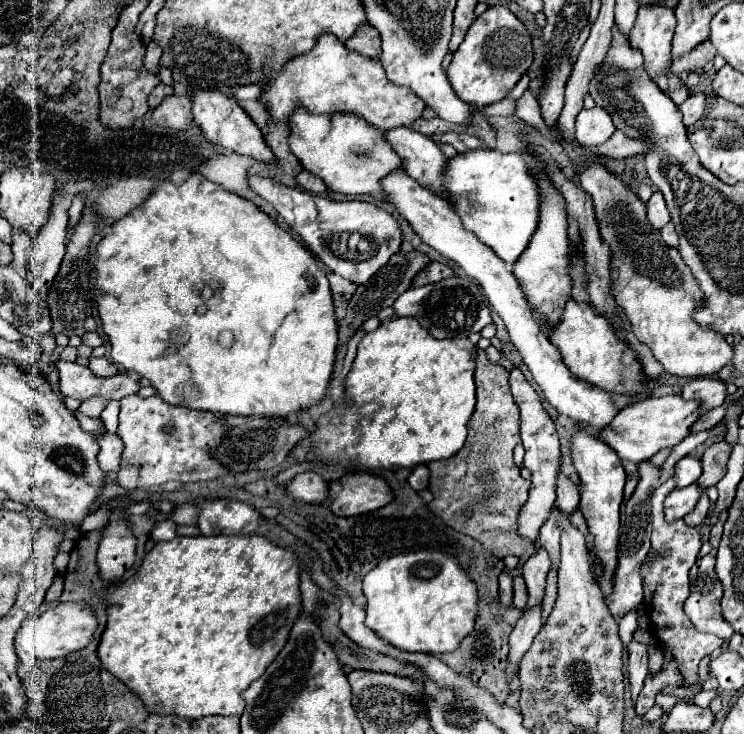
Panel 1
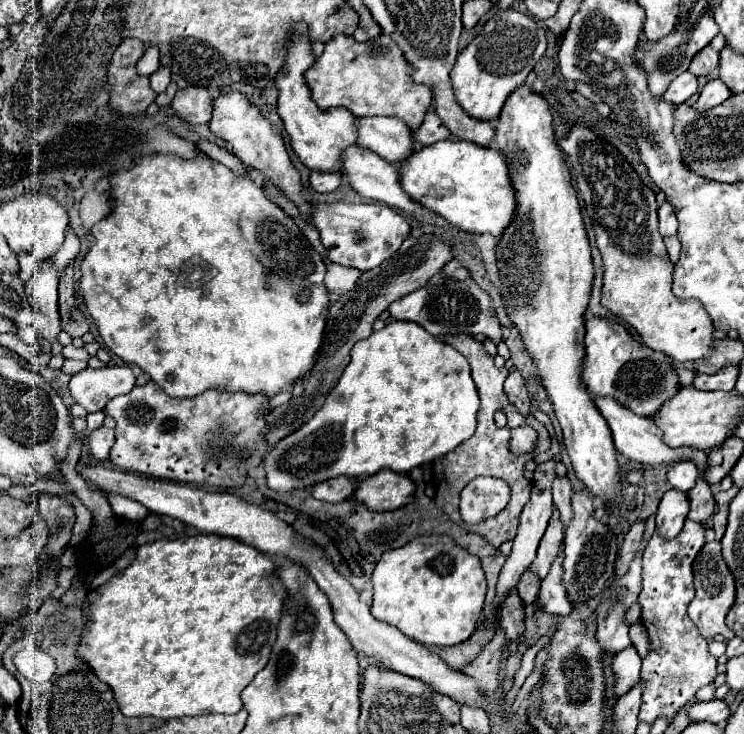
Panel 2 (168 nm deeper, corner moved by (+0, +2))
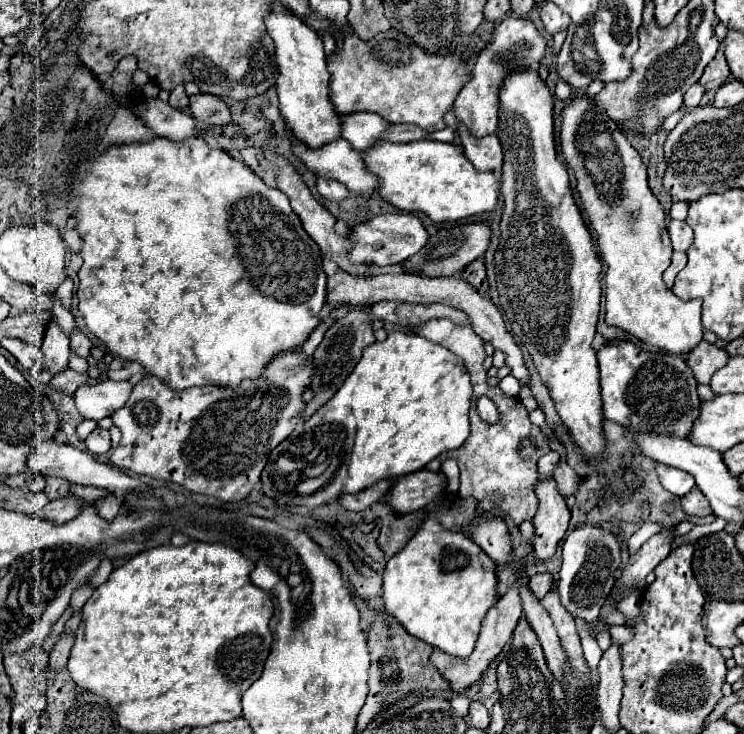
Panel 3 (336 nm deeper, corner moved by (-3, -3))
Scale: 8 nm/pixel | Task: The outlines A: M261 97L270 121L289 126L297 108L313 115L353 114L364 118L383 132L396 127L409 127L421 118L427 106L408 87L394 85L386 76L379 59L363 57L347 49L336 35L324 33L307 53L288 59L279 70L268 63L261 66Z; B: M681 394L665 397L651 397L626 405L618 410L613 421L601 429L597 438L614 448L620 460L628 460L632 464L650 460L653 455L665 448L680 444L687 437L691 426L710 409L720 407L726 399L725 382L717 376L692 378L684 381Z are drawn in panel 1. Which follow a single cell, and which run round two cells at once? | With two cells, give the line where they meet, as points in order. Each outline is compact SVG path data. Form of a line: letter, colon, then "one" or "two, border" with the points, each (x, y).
A: one
B: two, border (681, 394), (686, 400), (692, 399), (697, 403), (697, 413), (700, 416)

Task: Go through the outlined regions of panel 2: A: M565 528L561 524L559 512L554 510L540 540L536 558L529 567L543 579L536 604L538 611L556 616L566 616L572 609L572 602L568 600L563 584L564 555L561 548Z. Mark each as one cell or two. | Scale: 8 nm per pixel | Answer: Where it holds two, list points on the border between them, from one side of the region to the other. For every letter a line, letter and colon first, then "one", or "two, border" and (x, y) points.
A: two, border (560, 551), (556, 554), (543, 579)

